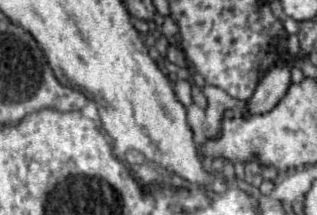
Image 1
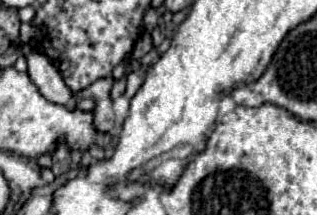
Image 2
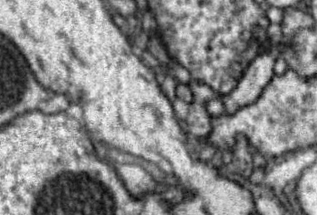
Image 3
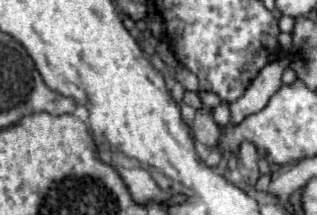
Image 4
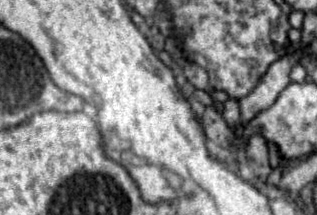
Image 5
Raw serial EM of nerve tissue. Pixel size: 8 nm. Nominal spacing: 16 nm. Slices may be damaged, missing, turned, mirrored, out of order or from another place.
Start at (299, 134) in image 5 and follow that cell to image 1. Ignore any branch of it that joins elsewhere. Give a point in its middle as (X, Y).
(311, 126)

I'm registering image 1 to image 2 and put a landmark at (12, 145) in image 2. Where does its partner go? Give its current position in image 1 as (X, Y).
(303, 157)

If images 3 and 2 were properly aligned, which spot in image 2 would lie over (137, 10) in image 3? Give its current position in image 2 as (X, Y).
(162, 6)

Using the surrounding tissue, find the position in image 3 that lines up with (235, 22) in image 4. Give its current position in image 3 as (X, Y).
(226, 15)

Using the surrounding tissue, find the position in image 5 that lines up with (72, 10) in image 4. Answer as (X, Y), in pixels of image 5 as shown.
(80, 8)

